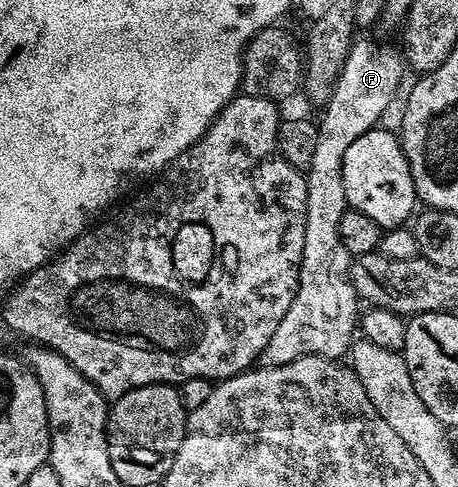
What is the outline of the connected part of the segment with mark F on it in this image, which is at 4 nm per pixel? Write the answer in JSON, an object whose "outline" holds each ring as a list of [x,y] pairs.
{"outline":[[[355,40],[330,101],[321,110],[322,118],[317,118],[316,151],[312,163],[304,171],[308,199],[298,293],[284,319],[280,319],[280,327],[276,327],[272,339],[268,339],[268,347],[264,347],[260,358],[263,366],[292,363],[297,357],[342,359],[355,340],[356,326],[360,321],[360,298],[350,282],[352,258],[340,239],[340,219],[348,207],[342,168],[348,147],[381,122],[378,120],[382,112],[393,103],[398,93],[404,61],[399,50],[395,46],[394,49],[390,45],[381,49],[374,41]]]}

